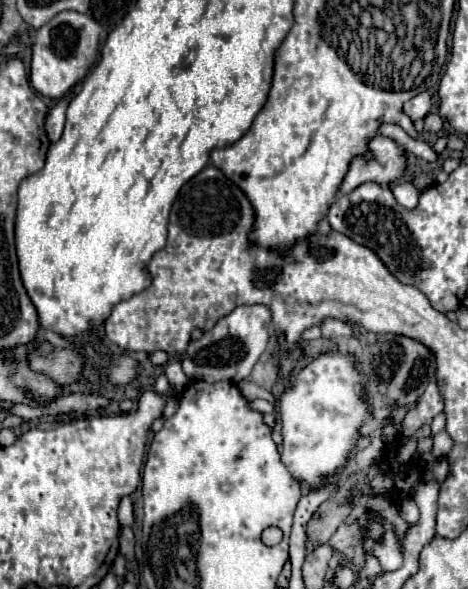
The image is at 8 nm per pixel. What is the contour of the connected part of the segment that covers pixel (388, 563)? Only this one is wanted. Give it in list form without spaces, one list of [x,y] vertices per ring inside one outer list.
[[[381,518],[379,520],[381,528],[383,528],[383,534],[379,538],[373,538],[369,536],[365,540],[365,552],[375,556],[379,562],[381,562],[381,568],[387,572],[387,570],[397,570],[401,566],[401,556],[397,552],[397,536],[395,536],[395,528],[393,524],[387,520],[387,518]]]

